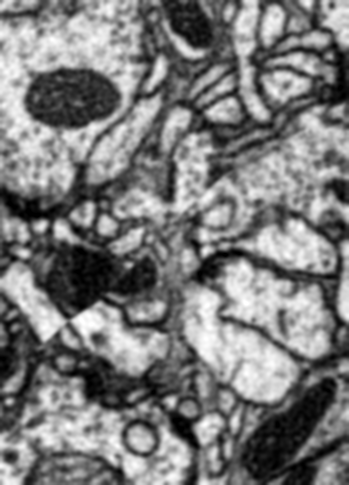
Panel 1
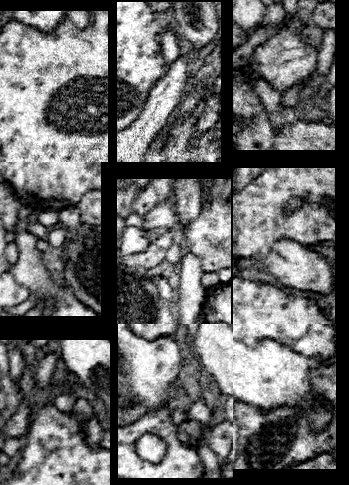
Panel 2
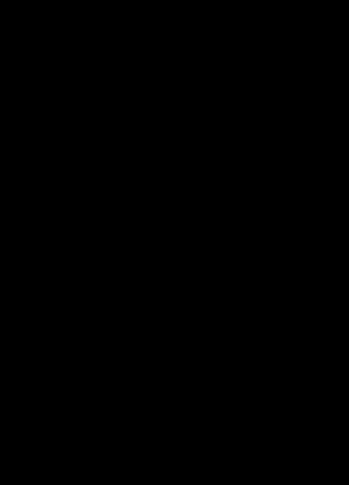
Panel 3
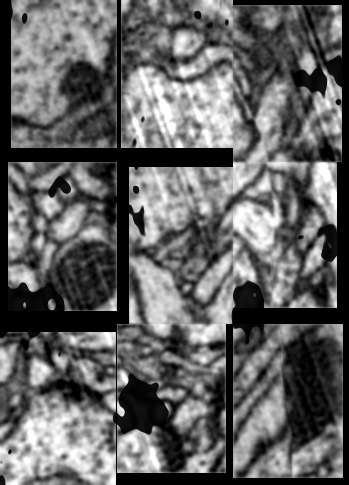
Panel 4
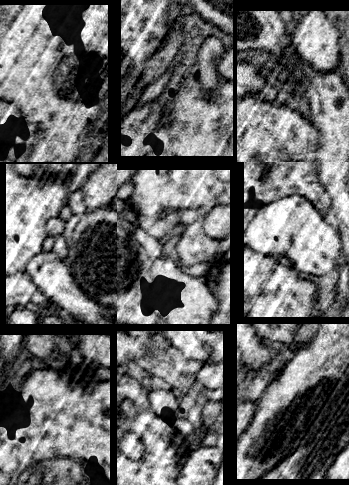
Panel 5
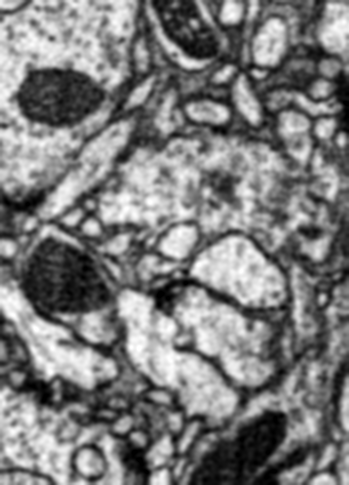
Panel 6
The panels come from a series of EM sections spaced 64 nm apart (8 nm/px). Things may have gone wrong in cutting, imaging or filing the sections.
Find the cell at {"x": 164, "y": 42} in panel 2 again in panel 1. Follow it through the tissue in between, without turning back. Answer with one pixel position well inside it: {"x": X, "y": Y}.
{"x": 159, "y": 70}

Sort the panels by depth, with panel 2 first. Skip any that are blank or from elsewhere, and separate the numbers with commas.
2, 1, 6, 5, 4

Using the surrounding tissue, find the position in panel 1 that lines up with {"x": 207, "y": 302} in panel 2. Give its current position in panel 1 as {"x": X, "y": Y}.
{"x": 206, "y": 270}

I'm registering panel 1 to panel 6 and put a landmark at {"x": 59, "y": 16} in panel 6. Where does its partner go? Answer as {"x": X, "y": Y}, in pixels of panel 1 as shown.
{"x": 61, "y": 17}

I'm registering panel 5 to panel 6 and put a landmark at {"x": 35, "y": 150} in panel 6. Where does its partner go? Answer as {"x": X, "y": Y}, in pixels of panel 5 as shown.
{"x": 67, "y": 133}

